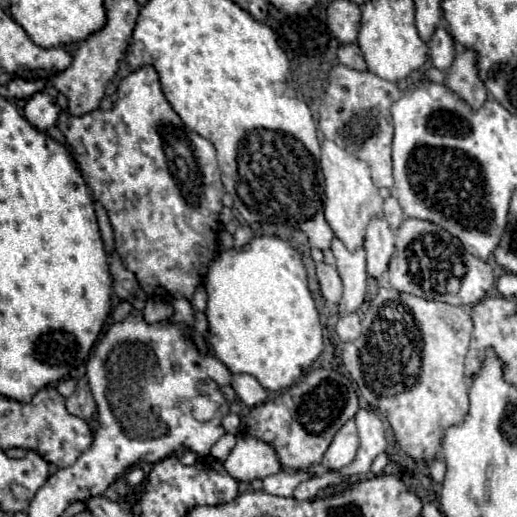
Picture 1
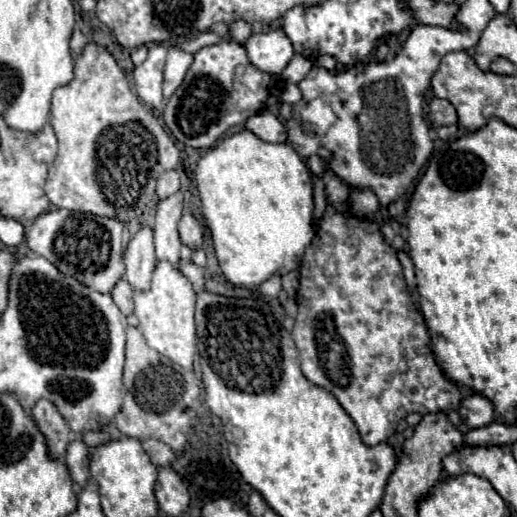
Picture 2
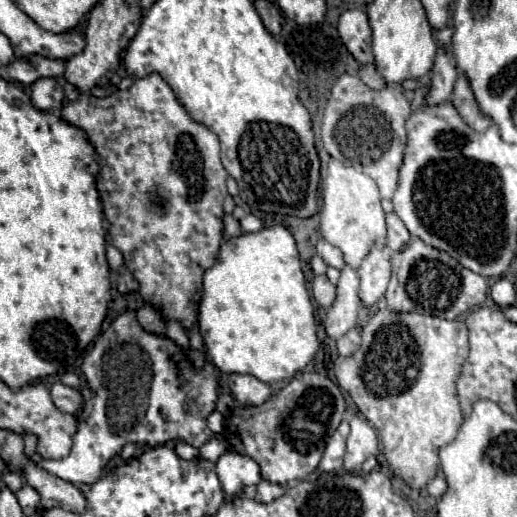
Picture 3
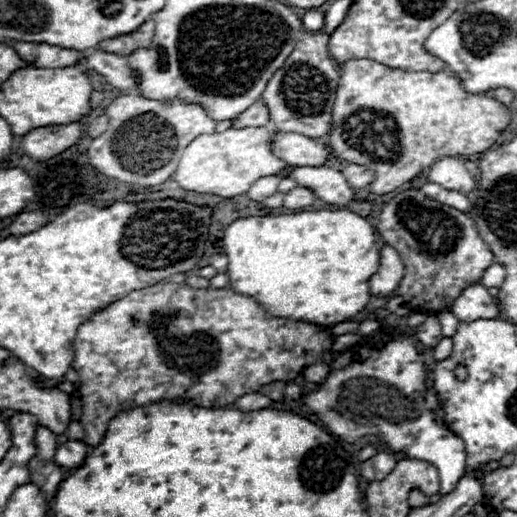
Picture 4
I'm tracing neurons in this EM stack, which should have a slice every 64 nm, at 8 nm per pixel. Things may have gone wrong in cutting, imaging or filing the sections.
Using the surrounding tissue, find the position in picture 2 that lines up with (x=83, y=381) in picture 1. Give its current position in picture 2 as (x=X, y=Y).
(x=435, y=138)

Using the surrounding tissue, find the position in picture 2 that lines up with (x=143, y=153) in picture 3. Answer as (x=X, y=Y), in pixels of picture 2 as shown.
(x=378, y=359)

